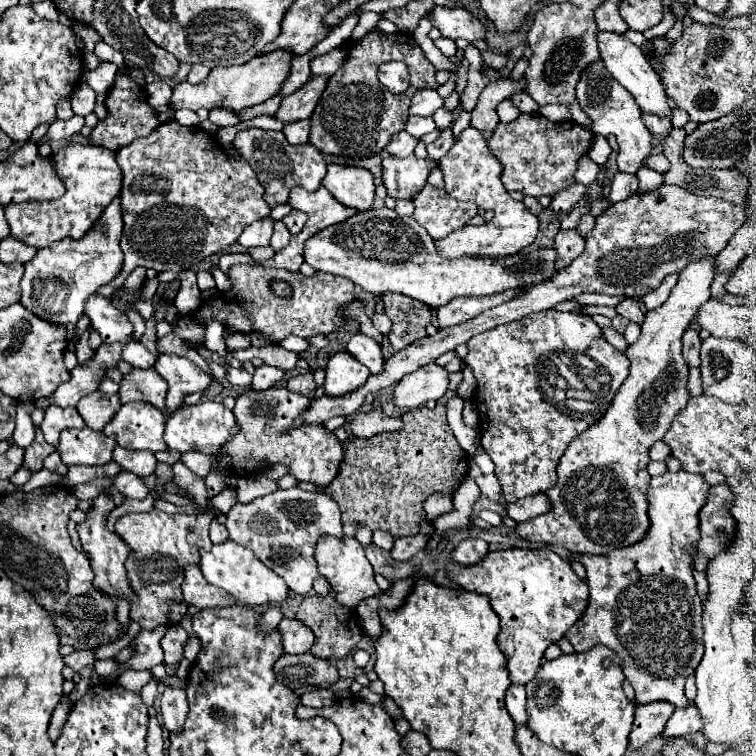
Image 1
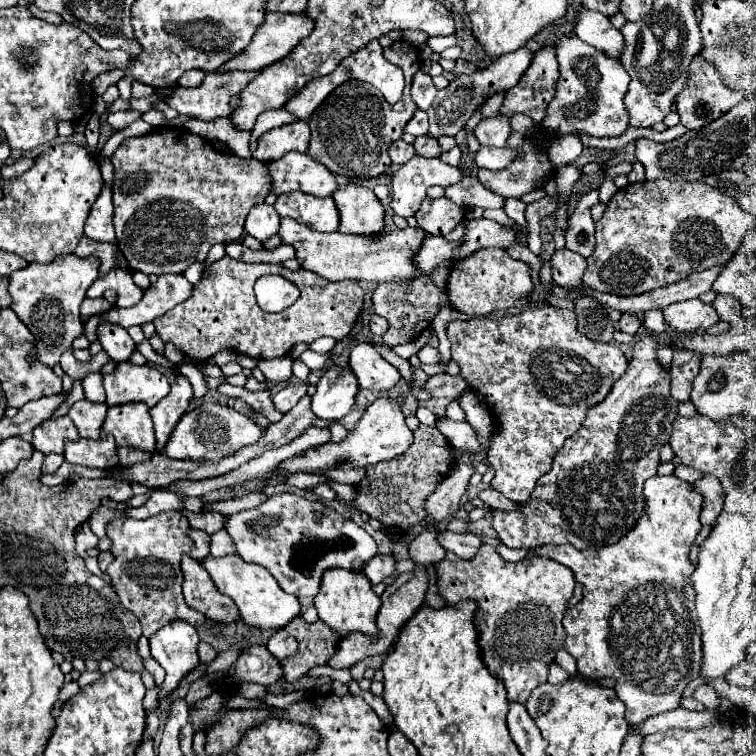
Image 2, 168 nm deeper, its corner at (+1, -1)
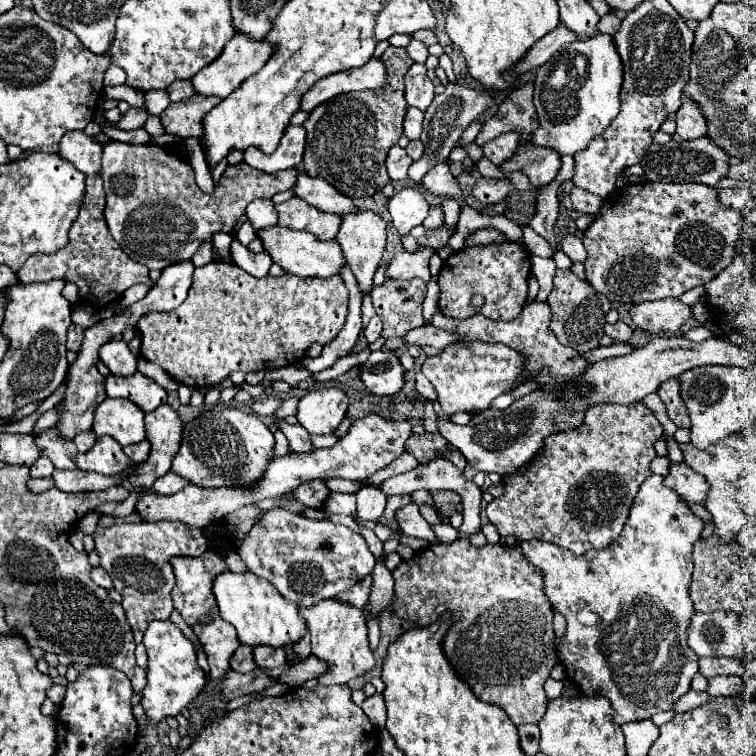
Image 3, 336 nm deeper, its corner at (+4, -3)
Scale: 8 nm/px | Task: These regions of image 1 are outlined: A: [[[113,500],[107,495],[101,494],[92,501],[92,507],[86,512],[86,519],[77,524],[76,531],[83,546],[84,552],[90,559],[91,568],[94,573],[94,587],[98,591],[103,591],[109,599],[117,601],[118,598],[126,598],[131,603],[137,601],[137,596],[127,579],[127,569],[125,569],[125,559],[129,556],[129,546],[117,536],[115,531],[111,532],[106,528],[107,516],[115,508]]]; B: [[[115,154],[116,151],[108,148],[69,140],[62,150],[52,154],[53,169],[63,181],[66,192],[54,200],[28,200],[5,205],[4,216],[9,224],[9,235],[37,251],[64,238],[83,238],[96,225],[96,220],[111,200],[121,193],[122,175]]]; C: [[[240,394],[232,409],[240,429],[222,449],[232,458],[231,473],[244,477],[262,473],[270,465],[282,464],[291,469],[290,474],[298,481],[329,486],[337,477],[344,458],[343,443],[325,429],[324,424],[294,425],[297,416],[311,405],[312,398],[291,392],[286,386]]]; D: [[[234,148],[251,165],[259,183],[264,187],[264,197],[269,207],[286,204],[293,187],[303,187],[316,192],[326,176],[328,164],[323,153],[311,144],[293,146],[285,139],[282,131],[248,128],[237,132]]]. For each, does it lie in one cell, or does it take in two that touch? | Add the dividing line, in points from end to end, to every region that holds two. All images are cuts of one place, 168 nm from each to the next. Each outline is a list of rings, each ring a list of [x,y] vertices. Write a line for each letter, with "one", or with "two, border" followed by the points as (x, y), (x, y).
A: one
B: one
C: one
D: one

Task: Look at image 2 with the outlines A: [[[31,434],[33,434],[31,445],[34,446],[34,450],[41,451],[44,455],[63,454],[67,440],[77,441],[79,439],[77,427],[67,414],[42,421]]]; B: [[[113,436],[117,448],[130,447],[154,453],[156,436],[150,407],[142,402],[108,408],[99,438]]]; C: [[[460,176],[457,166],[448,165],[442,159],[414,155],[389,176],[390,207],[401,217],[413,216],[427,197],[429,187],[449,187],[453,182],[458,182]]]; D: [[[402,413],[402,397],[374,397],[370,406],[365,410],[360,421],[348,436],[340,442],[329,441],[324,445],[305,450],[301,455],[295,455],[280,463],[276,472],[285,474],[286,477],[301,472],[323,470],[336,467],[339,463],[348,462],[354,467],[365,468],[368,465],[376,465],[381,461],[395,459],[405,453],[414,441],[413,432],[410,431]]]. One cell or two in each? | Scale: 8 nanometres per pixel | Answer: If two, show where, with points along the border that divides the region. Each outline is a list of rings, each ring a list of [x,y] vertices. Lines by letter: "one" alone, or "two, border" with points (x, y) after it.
A: one
B: one
C: one
D: one

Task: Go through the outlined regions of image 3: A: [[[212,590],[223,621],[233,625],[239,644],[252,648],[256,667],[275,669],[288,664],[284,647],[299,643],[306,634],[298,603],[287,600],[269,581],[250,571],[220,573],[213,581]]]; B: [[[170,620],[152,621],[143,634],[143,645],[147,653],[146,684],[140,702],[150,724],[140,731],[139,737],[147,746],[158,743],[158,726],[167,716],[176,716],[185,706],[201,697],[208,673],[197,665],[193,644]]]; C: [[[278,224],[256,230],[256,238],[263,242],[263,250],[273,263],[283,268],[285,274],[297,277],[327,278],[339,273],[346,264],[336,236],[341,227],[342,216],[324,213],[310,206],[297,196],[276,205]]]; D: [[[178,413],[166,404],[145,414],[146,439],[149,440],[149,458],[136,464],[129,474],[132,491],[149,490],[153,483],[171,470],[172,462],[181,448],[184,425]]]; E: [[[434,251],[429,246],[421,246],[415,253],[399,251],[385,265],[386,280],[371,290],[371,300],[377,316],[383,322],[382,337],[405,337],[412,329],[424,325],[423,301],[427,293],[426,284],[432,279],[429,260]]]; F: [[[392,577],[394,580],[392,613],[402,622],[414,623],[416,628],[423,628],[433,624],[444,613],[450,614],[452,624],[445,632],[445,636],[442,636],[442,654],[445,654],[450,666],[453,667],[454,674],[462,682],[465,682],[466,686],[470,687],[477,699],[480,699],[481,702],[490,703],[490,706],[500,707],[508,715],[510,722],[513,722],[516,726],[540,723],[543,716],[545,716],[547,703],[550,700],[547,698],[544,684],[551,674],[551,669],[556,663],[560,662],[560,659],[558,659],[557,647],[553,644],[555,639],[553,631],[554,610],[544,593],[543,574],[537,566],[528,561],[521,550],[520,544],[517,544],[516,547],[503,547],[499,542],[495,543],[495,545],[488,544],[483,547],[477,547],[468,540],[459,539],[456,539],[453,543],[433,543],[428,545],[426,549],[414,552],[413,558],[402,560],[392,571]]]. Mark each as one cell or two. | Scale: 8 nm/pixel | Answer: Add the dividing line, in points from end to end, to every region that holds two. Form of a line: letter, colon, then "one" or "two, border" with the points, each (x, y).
A: two, border (251, 647), (266, 645), (274, 649), (283, 650)
B: one
C: two, border (277, 224), (308, 230), (321, 240), (335, 240)
D: one
E: two, border (386, 278), (407, 279), (419, 277), (425, 284)
F: one

